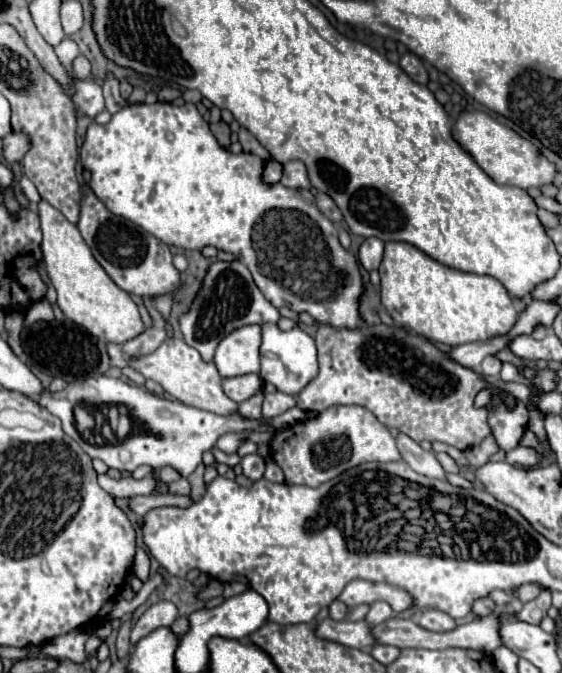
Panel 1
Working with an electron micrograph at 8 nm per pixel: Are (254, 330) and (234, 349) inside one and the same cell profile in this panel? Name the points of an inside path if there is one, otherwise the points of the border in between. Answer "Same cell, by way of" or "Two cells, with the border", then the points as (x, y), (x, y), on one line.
Same cell, by way of (239, 349)

